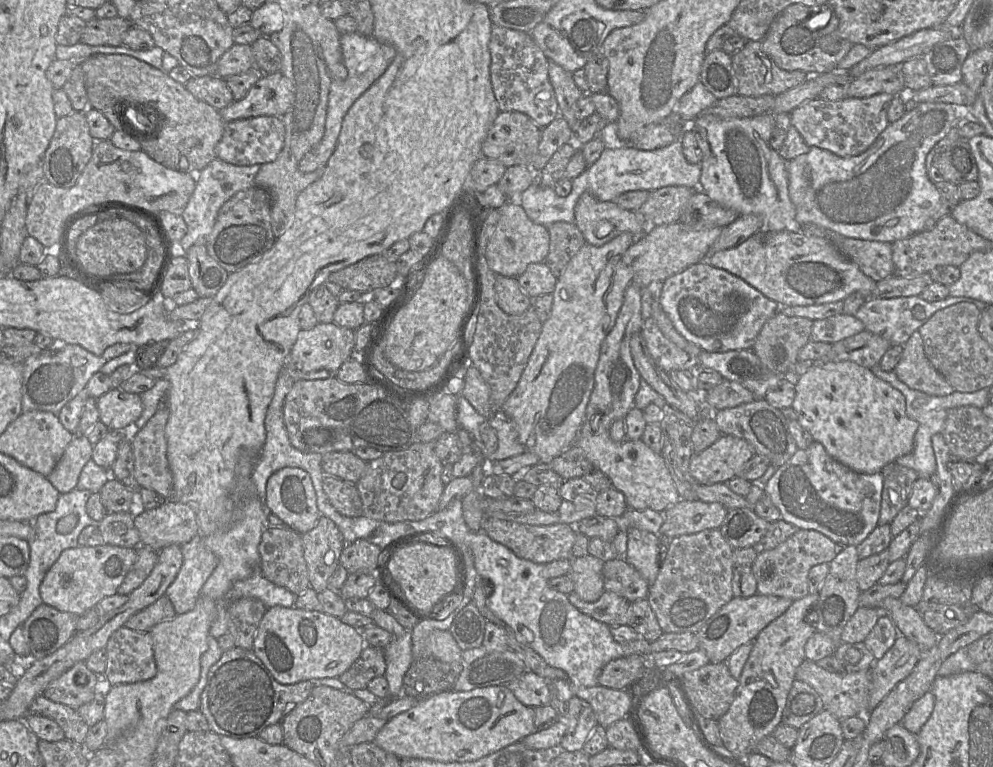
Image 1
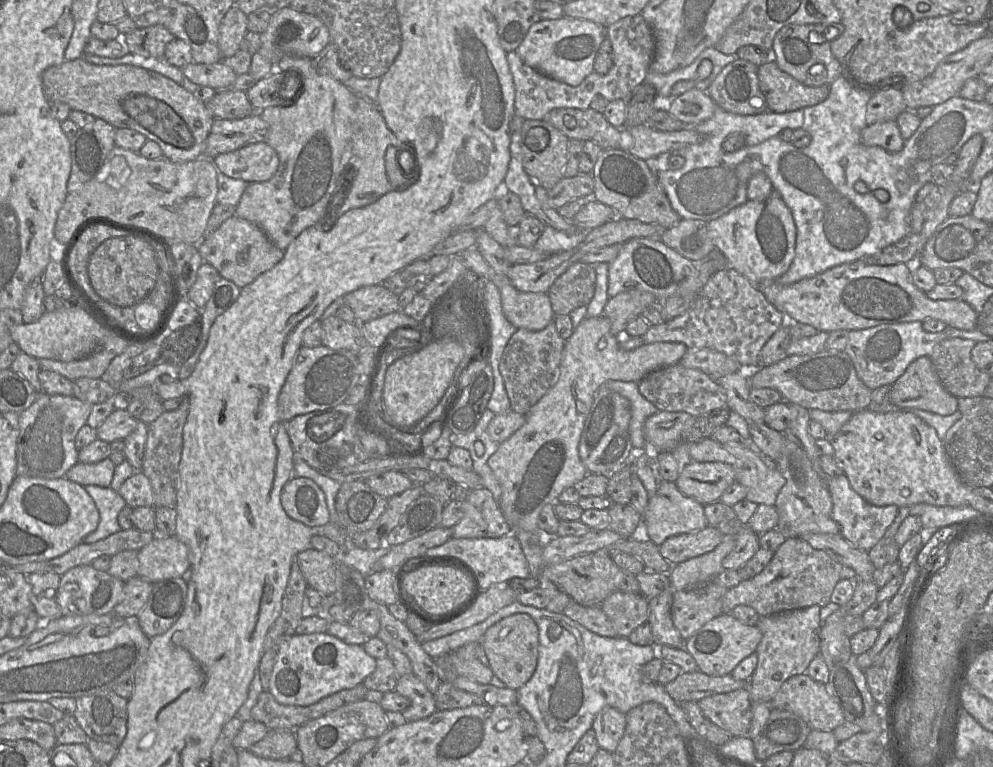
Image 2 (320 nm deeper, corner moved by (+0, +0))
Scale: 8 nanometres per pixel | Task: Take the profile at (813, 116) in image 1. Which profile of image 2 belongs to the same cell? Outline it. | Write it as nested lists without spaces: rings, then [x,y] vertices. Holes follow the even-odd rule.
[[[895,120],[867,125],[861,131],[863,145],[878,146],[891,153],[902,150],[904,141]]]

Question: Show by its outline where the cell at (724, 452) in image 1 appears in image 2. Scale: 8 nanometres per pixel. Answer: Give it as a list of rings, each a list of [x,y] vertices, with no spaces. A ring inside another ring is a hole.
[[[696,462],[683,464],[675,484],[687,497],[702,505],[715,503],[720,500],[724,491],[736,481],[734,468],[723,462]]]

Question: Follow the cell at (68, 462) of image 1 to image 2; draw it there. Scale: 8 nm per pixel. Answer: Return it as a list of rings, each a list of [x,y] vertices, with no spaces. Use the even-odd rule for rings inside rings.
[[[108,458],[97,463],[76,463],[65,474],[65,478],[84,486],[109,488],[115,465]]]

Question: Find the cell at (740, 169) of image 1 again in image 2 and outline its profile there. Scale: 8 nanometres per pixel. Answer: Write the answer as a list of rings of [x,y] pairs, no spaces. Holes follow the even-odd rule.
[[[774,191],[767,200],[747,200],[723,216],[707,222],[715,249],[727,259],[728,266],[753,285],[777,280],[789,269],[795,256],[796,226],[791,210]]]

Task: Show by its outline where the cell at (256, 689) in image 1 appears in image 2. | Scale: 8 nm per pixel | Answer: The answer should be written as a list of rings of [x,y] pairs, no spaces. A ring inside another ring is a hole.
[[[359,684],[352,689],[336,692],[309,706],[282,705],[269,691],[262,691],[251,709],[251,719],[271,730],[296,729],[328,712],[352,702],[365,700],[368,689]]]

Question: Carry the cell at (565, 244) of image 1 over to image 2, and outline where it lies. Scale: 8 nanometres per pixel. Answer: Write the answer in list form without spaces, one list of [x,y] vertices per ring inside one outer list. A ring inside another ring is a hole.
[[[573,263],[561,274],[548,290],[555,315],[569,315],[573,310],[587,306],[596,287],[596,272],[593,265]]]

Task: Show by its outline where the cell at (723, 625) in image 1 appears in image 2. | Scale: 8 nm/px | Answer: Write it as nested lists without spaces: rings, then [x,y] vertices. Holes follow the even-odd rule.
[[[723,613],[707,622],[688,638],[684,648],[695,659],[699,671],[709,676],[719,677],[731,674],[743,659],[756,652],[761,639],[762,633],[758,626],[747,626],[731,613]]]

